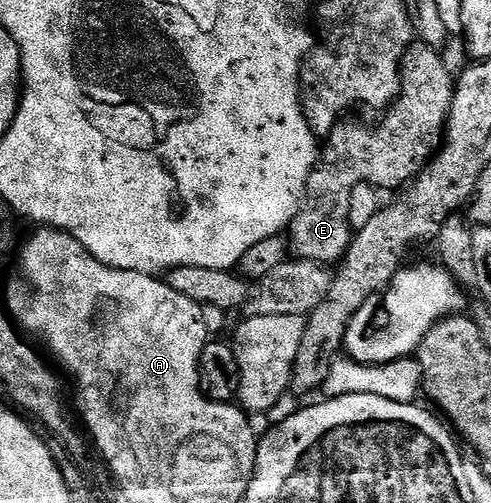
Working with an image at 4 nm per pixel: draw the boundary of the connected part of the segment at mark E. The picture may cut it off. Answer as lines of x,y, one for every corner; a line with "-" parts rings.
414,41
406,49
402,61
402,93
381,115
382,123
369,130
362,122
339,121
333,132
325,139
318,155
318,163
308,176
306,194
302,197
302,207
288,227
290,254
294,258
303,258
306,262
323,264
341,263
342,257
348,252
352,231
348,212
352,200
352,188
361,182
370,182
374,186
383,186
385,190
397,191
414,181
414,177
426,167
434,157
446,129
446,121
454,99
455,75
450,75
446,62
441,58
439,47
429,46
427,42

